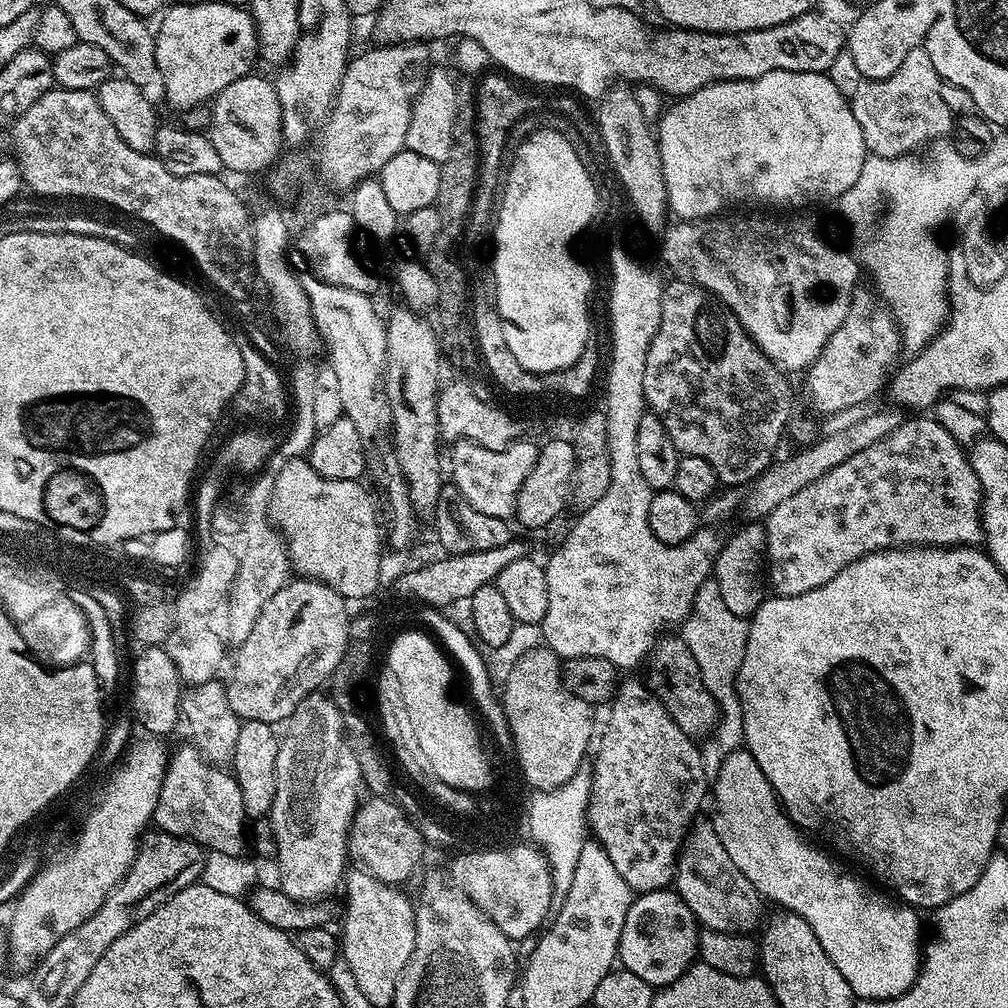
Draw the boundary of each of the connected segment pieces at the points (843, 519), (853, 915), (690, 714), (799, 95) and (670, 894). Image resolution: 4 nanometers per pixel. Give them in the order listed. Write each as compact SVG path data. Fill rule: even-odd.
M928 414L913 416L916 416L913 420L912 417L905 419L904 423L898 426L898 430L894 430L894 434L882 438L880 442L874 442L874 446L866 446L866 450L862 450L862 454L854 454L854 458L846 458L846 462L842 462L842 466L834 466L834 470L830 470L830 474L822 474L822 478L818 478L814 482L810 482L810 486L798 490L798 494L794 494L794 498L786 498L786 502L774 506L774 510L763 521L763 525L766 530L766 542L768 543L766 580L775 595L806 594L806 590L814 590L818 586L830 582L830 578L834 578L834 574L838 574L838 570L850 566L850 562L854 562L871 552L881 552L887 548L922 548L925 546L950 548L953 546L980 546L984 544L984 527L981 526L979 517L980 483L972 469L969 453L965 449L964 452L960 449L955 434L946 425L931 420Z
M748 751L731 752L722 766L715 769L710 796L716 799L716 813L710 817L712 829L718 834L718 842L722 842L726 854L730 854L734 866L738 866L738 870L750 878L765 901L773 900L780 904L776 906L783 911L806 918L806 926L810 926L810 930L814 930L814 938L822 942L826 958L830 958L830 962L838 966L842 978L850 982L853 996L861 1000L889 1000L906 994L906 990L914 986L922 963L922 936L920 940L917 909L883 891L880 893L867 888L858 877L839 868L822 849L815 848L808 841L811 839L784 813L776 791L770 786L766 774L762 774L762 766L754 762Z
M676 634L657 639L648 653L646 683L648 689L658 698L658 702L666 706L670 718L678 722L678 730L693 738L704 738L715 729L720 719L720 707L710 690L706 690L706 682L702 682L698 662L694 662L694 654L690 654L690 646L686 646L686 642L679 635L672 635Z
M771 72L770 74L762 74L762 78L757 80L723 80L720 84L707 84L706 87L699 88L696 92L691 92L689 96L677 99L673 104L676 105L661 118L660 128L658 124L658 143L660 145L660 157L662 158L662 174L666 182L668 207L671 215L680 220L703 220L709 216L723 213L727 209L724 208L727 204L740 204L743 200L752 200L758 204L770 204L776 208L804 208L807 204L824 204L827 200L832 200L832 202L839 201L840 196L846 194L846 190L850 190L850 186L854 186L854 182L858 182L858 174L862 174L864 160L870 155L866 142L862 138L862 126L858 126L858 121L855 120L852 113L849 97L840 94L830 77L823 72Z
M676 891L639 893L626 914L626 926L622 926L619 963L653 989L666 988L697 959L700 933L696 915Z

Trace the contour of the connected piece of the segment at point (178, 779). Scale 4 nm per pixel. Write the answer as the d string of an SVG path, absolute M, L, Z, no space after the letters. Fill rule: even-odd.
M188 742L169 755L156 803L154 824L159 831L193 840L208 852L236 856L244 856L246 852L246 817L242 790L238 790L235 776L223 767L209 764L200 751Z

